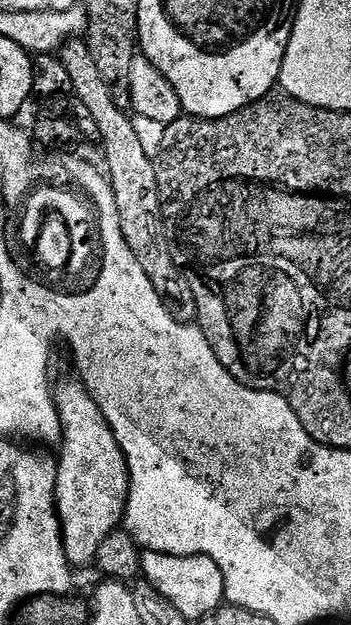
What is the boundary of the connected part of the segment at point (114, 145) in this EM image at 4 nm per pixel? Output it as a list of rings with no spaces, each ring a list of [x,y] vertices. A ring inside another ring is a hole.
[[[82,38],[66,41],[59,51],[59,56],[71,78],[74,96],[88,106],[99,125],[101,147],[105,149],[108,167],[107,176],[113,187],[116,207],[119,210],[120,230],[123,231],[124,239],[127,240],[131,251],[134,251],[139,265],[146,272],[151,285],[177,323],[185,325],[196,322],[198,309],[194,288],[186,272],[176,265],[173,259],[172,238],[163,210],[161,192],[154,189],[152,193],[152,187],[158,188],[161,183],[152,156],[149,157],[134,123],[129,119],[130,114],[115,103],[112,90],[99,72],[88,42]]]

